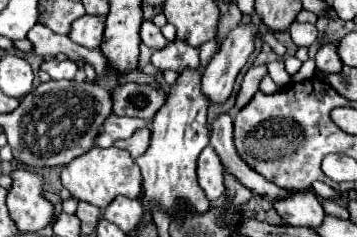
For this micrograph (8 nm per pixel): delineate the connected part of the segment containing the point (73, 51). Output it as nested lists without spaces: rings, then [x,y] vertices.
[[[35,25],[29,33],[27,39],[31,41],[33,55],[39,57],[55,57],[57,53],[65,53],[67,57],[71,57],[73,61],[82,60],[84,63],[90,63],[95,67],[97,75],[103,75],[103,69],[107,69],[107,63],[103,61],[105,57],[101,55],[101,50],[90,50],[81,45],[77,45],[71,39],[63,39],[63,35],[53,33],[51,29],[43,27],[43,25]]]

